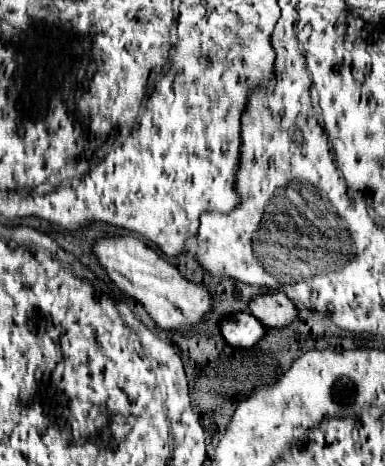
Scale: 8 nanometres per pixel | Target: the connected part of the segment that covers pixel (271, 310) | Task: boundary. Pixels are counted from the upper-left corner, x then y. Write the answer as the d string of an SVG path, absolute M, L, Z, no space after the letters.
M273 292L253 298L249 310L269 328L285 328L299 318L297 306L283 292Z

